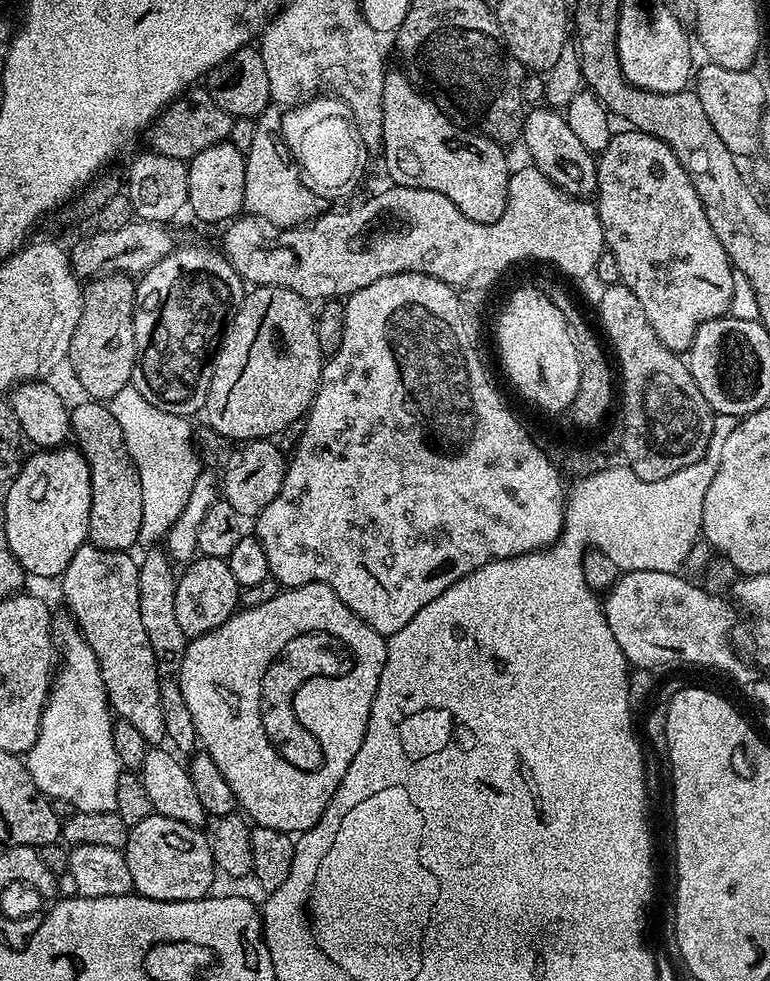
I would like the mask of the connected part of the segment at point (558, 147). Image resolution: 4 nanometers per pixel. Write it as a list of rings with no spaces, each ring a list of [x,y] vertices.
[[[547,106],[533,107],[524,117],[520,140],[532,158],[533,167],[539,169],[564,192],[577,198],[584,198],[596,192],[597,159],[570,129],[561,111]]]

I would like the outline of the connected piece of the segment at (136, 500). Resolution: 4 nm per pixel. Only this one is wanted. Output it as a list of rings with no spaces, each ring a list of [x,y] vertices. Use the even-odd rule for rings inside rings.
[[[91,398],[83,402],[71,409],[70,432],[92,471],[88,540],[102,550],[128,552],[137,547],[142,530],[142,478],[111,407]]]

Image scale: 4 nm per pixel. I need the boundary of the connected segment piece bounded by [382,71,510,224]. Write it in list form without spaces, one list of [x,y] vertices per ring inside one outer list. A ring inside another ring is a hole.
[[[389,71],[385,75],[382,149],[384,168],[392,179],[389,181],[402,188],[421,188],[446,194],[446,198],[450,198],[466,218],[479,224],[493,224],[506,210],[510,167],[501,145],[468,128],[455,124],[402,73]]]

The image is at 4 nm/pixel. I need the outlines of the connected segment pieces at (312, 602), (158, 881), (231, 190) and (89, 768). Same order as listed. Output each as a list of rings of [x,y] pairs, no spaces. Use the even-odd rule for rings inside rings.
[[[303,584],[297,588],[282,590],[270,602],[262,602],[262,606],[240,608],[222,626],[210,630],[201,636],[191,637],[188,648],[180,663],[180,689],[182,698],[186,698],[186,707],[190,709],[190,718],[194,718],[194,730],[199,747],[214,758],[218,770],[230,782],[230,790],[234,790],[234,798],[242,809],[243,815],[253,825],[282,830],[289,834],[299,834],[310,830],[322,818],[326,806],[334,798],[346,770],[350,770],[350,762],[354,762],[354,754],[358,754],[358,746],[362,746],[362,738],[366,734],[366,726],[370,718],[372,703],[382,678],[382,670],[386,666],[388,645],[385,637],[378,635],[334,590],[325,584]]]
[[[155,814],[142,818],[142,822],[129,827],[128,841],[124,843],[122,851],[133,878],[133,889],[139,895],[151,900],[165,900],[166,902],[202,900],[213,891],[212,883],[215,882],[216,876],[218,877],[209,837],[201,829],[191,828],[186,822],[178,822],[174,818]]]
[[[230,142],[211,144],[206,150],[195,153],[187,161],[188,169],[188,202],[187,207],[200,220],[208,224],[220,224],[231,221],[241,215],[245,207],[246,184],[245,153],[238,150]],[[224,220],[224,221],[223,221]]]
[[[56,614],[52,617],[52,638],[58,649],[58,667],[54,672],[52,689],[48,691],[48,700],[42,710],[38,738],[26,753],[28,772],[45,796],[52,800],[66,798],[66,802],[74,802],[77,812],[114,812],[114,793],[118,790],[122,765],[114,750],[112,705],[108,702],[94,650],[90,650],[86,638],[71,615],[63,615]]]

